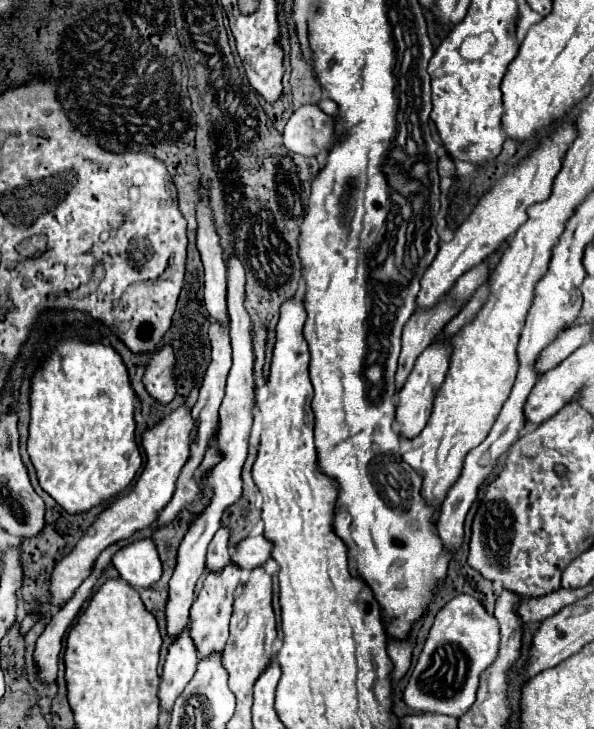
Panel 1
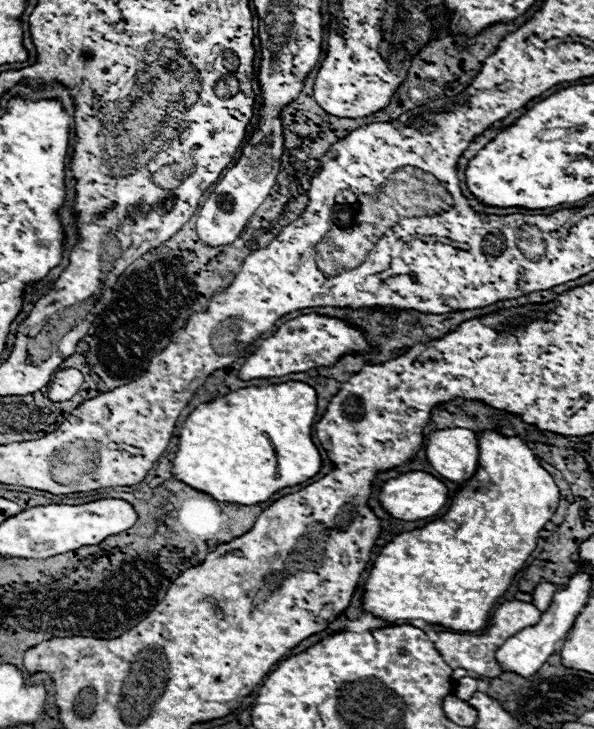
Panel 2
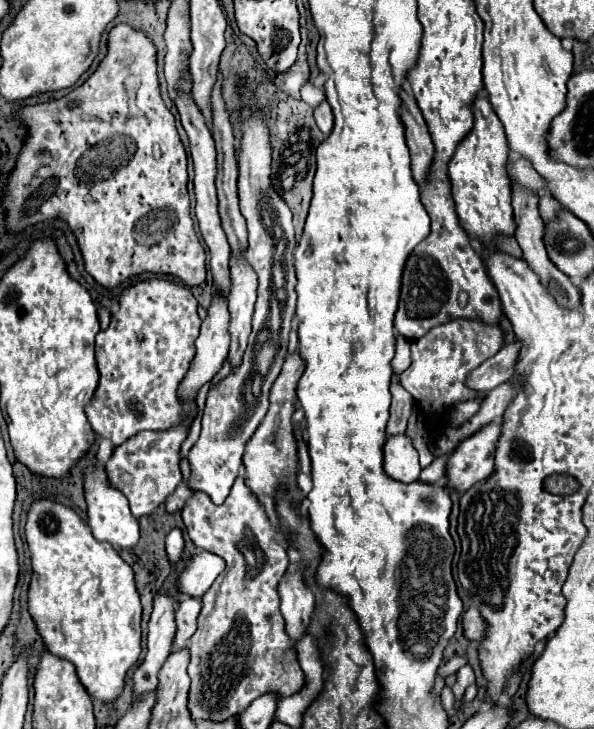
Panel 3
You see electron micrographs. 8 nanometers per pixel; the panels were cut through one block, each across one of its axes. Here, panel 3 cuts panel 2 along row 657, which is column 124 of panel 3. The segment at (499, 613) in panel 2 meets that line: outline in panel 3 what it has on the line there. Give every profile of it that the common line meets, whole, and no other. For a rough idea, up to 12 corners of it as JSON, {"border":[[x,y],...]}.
{"border":[[188,422],[144,430],[106,462],[134,518],[182,482]]}

